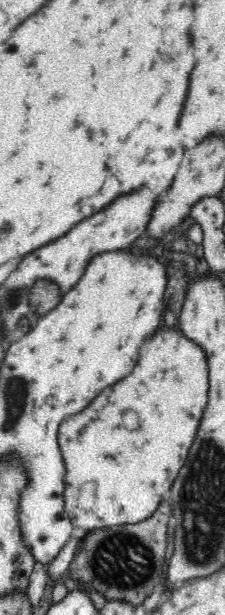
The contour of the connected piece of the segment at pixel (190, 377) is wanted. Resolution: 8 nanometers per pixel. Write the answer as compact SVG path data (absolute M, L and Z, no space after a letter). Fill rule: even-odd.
M162 329L142 345L138 365L128 377L106 387L82 413L60 425L58 446L66 467L64 507L74 529L93 532L113 525L137 524L158 509L196 439L198 423L208 405L208 393L204 350L180 331Z

